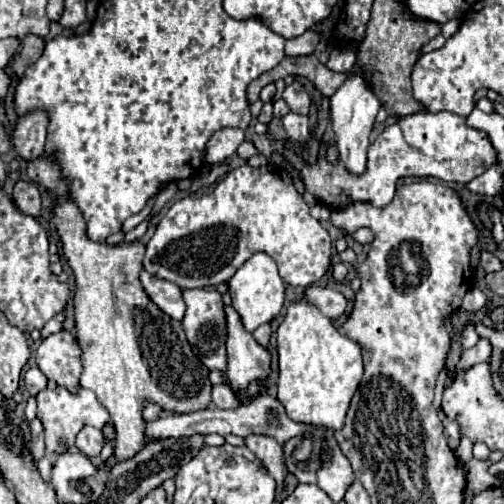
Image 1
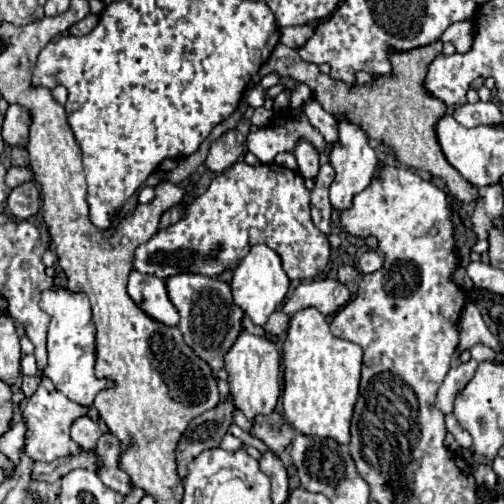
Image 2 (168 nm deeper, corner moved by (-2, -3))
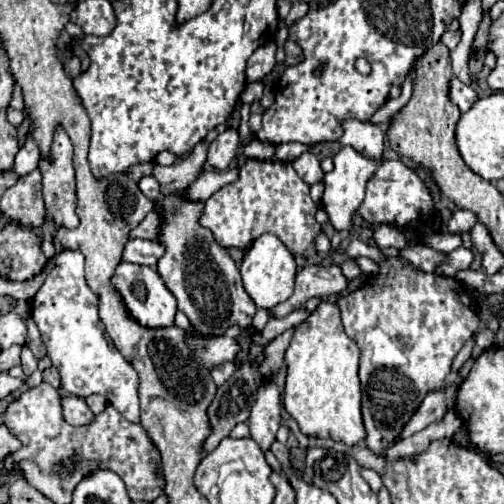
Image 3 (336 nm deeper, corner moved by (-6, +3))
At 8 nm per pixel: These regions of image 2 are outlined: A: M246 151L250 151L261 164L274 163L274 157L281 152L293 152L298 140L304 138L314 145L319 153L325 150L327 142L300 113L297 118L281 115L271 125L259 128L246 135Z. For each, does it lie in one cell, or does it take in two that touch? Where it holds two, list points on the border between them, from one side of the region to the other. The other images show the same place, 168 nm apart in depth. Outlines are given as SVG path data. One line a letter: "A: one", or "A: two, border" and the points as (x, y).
A: one

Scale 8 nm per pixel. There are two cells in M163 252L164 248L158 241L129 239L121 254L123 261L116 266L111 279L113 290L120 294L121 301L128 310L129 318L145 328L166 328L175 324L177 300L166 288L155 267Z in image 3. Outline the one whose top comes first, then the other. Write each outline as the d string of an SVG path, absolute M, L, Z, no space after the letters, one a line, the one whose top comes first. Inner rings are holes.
M136 238L124 245L121 257L123 262L155 267L163 252L160 242Z
M120 262L112 275L111 284L113 290L120 294L121 301L124 302L128 310L129 318L138 322L145 328L166 328L175 323L174 315L177 312L177 300L172 292L166 288L156 267Z

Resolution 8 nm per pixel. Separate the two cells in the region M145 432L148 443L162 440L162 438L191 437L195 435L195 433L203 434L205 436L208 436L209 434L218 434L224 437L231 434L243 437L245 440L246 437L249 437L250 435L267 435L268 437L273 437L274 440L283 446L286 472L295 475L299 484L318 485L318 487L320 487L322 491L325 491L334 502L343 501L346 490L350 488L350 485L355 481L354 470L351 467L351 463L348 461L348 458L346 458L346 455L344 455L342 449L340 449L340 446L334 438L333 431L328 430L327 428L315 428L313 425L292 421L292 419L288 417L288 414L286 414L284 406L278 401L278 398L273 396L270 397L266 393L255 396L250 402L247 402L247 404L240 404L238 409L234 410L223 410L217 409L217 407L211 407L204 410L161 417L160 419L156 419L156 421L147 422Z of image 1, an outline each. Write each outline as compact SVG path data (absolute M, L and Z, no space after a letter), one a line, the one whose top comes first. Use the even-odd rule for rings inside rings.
M261 393L251 399L247 404L240 404L238 409L223 410L217 407L211 407L204 410L185 412L169 417L161 417L156 421L147 422L146 436L147 442L154 442L166 438L191 437L195 433L208 436L209 434L218 434L224 437L228 435L237 435L246 437L250 435L267 435L273 437L280 445L284 446L291 437L297 437L305 431L313 430L314 426L309 424L297 423L292 421L284 406L280 404L278 398Z
M313 428L297 437L291 437L283 446L286 472L296 476L299 484L318 485L334 502L343 501L346 490L355 481L350 461L327 428Z

